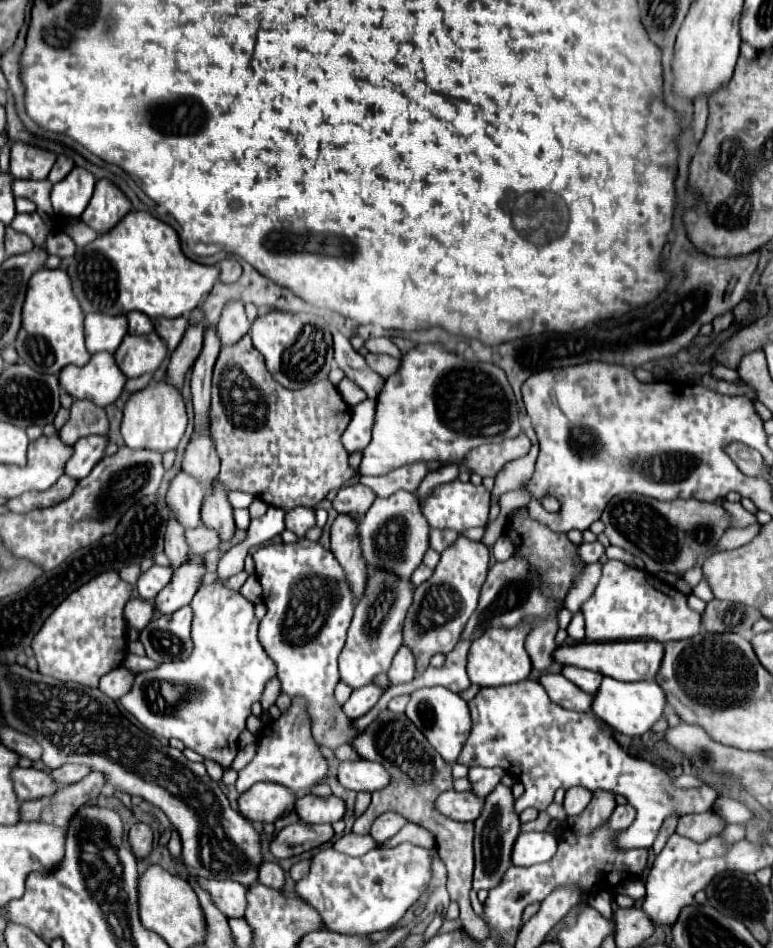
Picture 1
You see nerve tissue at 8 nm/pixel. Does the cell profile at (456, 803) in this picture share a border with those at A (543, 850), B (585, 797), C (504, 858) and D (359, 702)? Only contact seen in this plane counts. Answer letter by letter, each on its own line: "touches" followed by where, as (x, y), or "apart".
A: apart
B: apart
C: touches (482, 809)
D: apart

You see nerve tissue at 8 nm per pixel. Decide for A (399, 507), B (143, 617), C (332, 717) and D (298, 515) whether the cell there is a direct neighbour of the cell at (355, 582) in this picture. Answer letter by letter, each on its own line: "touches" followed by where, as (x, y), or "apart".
A: touches (359, 545)
B: apart
C: touches (344, 575)
D: apart

